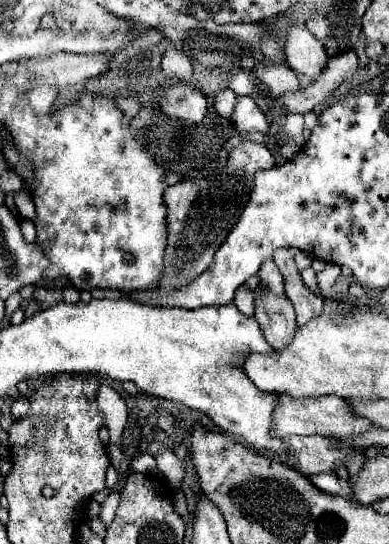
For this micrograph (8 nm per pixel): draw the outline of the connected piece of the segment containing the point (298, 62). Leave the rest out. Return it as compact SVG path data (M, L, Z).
M295 25L287 33L287 43L285 43L285 55L287 55L287 65L299 73L307 75L311 79L317 79L325 65L327 65L327 51L321 41L317 41L305 25Z

